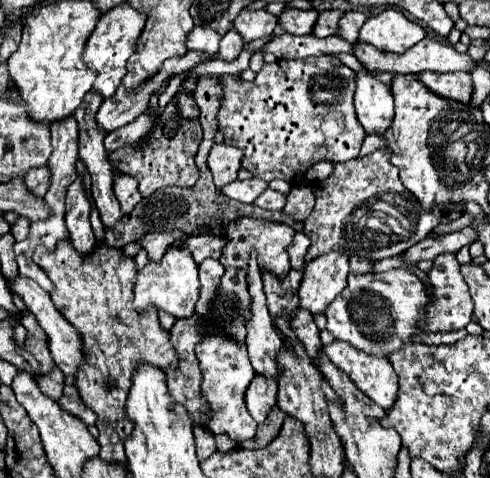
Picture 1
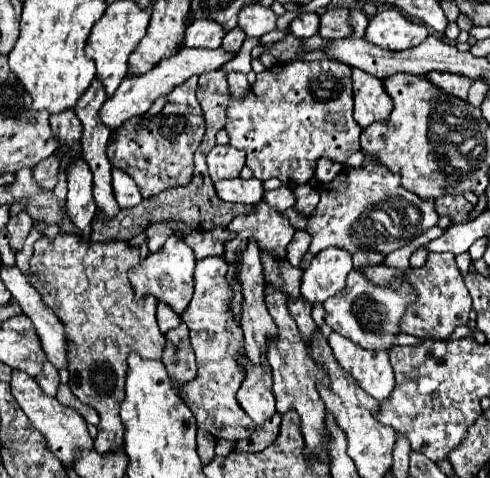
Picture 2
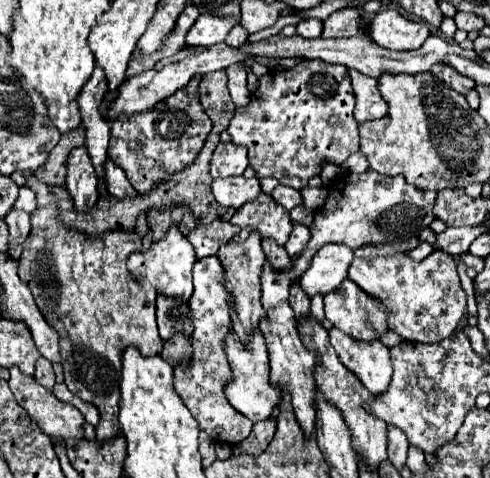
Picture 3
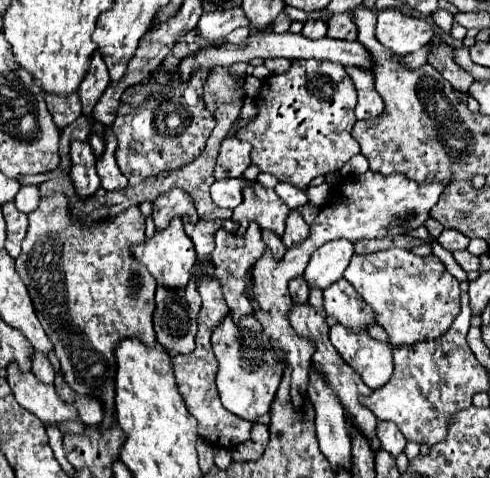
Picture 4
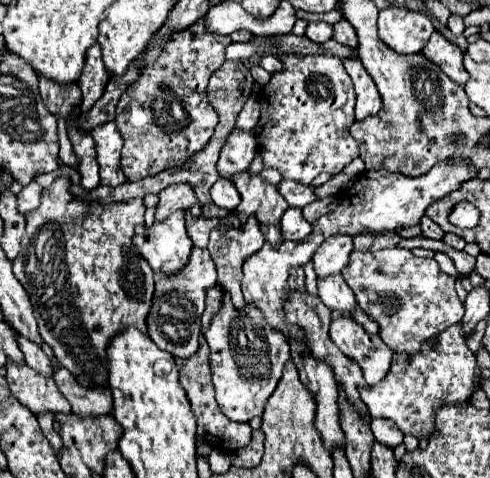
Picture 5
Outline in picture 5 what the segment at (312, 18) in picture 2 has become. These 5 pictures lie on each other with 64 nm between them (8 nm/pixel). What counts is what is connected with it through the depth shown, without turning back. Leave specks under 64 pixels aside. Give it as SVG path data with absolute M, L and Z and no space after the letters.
M310 22L308 28L306 28L306 36L312 40L312 42L326 42L332 38L332 26L326 24L326 22Z

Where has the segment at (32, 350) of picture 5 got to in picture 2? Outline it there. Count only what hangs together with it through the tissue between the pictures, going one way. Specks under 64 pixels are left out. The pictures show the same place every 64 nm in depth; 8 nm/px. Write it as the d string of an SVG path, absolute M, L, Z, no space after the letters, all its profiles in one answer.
M44 364L44 370L42 374L36 376L36 382L40 384L40 388L48 394L48 396L56 396L58 392L58 386L60 386L60 376L58 376L58 370L52 366L52 364Z

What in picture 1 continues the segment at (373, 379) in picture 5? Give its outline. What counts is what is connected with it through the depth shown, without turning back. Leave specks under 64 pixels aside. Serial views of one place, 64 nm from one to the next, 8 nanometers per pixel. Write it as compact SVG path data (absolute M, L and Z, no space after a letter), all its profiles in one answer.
M334 340L322 350L350 380L378 406L388 410L398 396L398 376L388 358L374 358L358 348Z

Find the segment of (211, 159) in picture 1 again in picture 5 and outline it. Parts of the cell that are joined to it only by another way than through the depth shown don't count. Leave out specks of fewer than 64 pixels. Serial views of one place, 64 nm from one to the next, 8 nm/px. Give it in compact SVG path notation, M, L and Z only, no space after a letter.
M232 130L226 144L222 146L220 160L218 160L218 174L220 178L236 176L244 170L248 170L252 162L252 148L256 156L256 140L250 132L244 130Z

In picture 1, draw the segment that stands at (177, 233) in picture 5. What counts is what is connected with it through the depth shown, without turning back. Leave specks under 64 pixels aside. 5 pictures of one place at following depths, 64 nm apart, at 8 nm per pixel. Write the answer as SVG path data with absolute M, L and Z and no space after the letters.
M170 246L160 262L148 262L144 270L136 274L134 308L138 312L144 312L154 306L156 310L164 310L174 318L190 318L194 314L196 300L200 298L200 282L198 282L196 268L198 266L186 248Z

